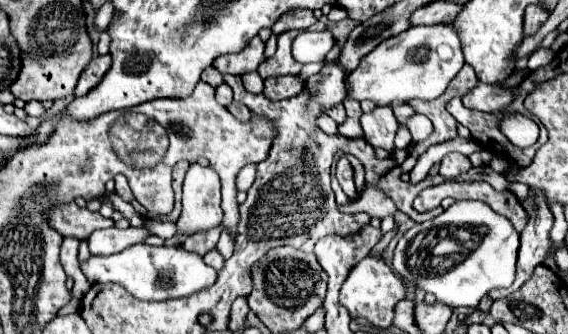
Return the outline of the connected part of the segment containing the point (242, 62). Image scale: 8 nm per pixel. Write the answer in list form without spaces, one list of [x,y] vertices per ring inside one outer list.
[[[255,37],[243,51],[217,57],[217,61],[213,61],[213,67],[217,67],[223,75],[225,73],[231,73],[231,75],[251,73],[265,61],[263,49],[265,49],[265,43],[259,37]]]

